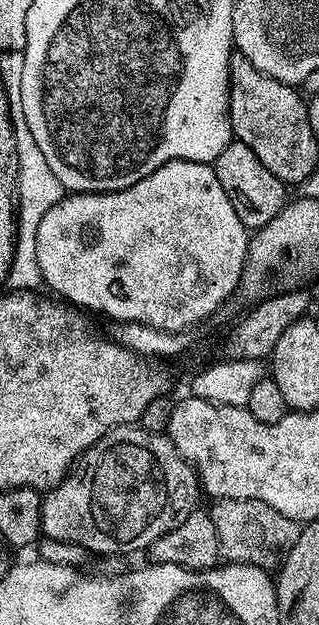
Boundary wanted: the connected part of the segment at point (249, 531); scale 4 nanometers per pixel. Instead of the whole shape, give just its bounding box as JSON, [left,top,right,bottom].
[211,500,302,569]

